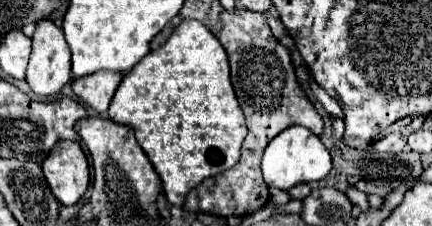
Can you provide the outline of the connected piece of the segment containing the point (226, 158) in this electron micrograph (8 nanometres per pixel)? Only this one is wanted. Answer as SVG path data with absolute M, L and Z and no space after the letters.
M184 21L172 33L172 37L156 51L150 51L142 63L128 71L116 89L116 95L110 103L108 115L116 123L126 123L136 131L136 139L150 163L154 165L166 199L170 205L184 207L188 193L200 185L204 179L214 177L240 159L240 147L248 133L244 113L236 99L230 81L230 67L224 47L218 39L198 21Z

